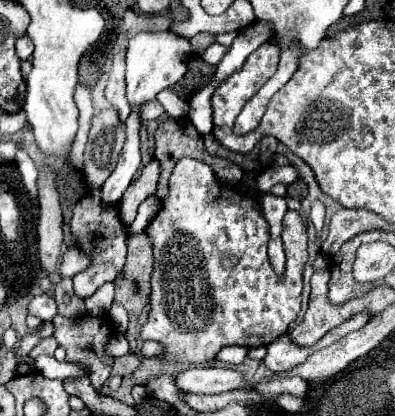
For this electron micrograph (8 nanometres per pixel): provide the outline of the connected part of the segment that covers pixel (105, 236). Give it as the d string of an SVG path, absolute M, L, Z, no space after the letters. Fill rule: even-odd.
M96 188L96 190L90 190L74 206L72 220L70 220L70 230L72 230L72 236L76 238L76 244L80 246L80 250L90 258L90 266L84 272L78 272L72 278L74 292L80 298L90 298L102 284L112 282L116 278L116 274L122 270L122 266L126 262L126 240L128 240L126 226L120 220L118 204L110 204L110 206L102 204L100 188Z

